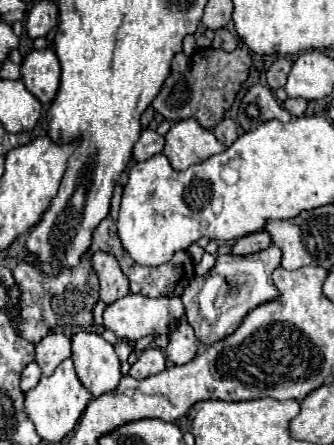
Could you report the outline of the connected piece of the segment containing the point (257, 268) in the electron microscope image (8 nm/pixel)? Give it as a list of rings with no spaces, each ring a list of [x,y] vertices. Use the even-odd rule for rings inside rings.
[[[270,245],[268,249],[256,253],[256,255],[250,255],[250,257],[236,257],[236,255],[218,255],[216,257],[216,263],[210,273],[218,273],[228,279],[224,289],[222,289],[222,313],[218,315],[218,319],[214,323],[208,323],[206,319],[200,317],[200,309],[198,309],[198,293],[204,285],[204,281],[208,279],[208,275],[196,275],[192,279],[192,283],[184,289],[182,293],[182,303],[186,307],[186,317],[188,317],[188,323],[192,325],[192,329],[196,331],[196,337],[206,343],[206,345],[212,345],[224,337],[228,337],[230,333],[234,333],[238,329],[238,325],[242,323],[242,319],[248,315],[248,311],[252,311],[256,305],[264,303],[264,301],[270,301],[272,297],[276,297],[276,287],[272,285],[270,281],[270,265],[280,265],[280,259],[282,259],[282,253],[280,253],[280,247],[278,245]],[[248,299],[248,301],[246,301]],[[246,301],[246,303],[244,303]]]

